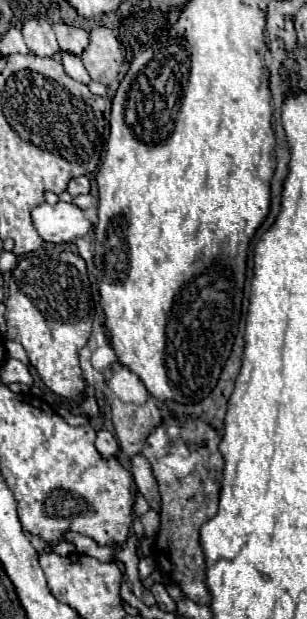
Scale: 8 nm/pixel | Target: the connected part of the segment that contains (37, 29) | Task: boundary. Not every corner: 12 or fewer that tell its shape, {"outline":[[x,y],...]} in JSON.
{"outline":[[27,19],[23,39],[35,55],[57,55],[51,25]]}

